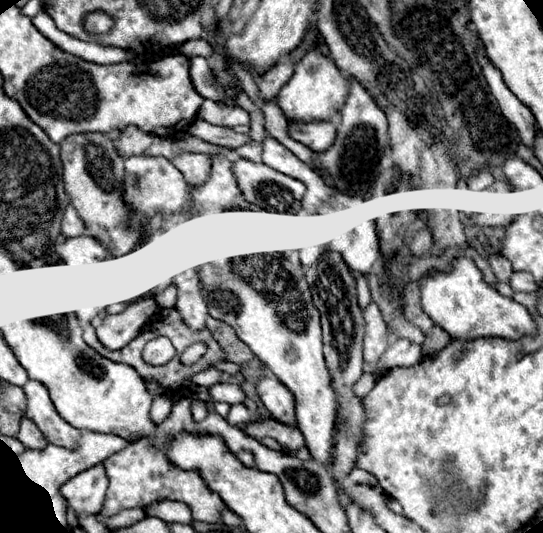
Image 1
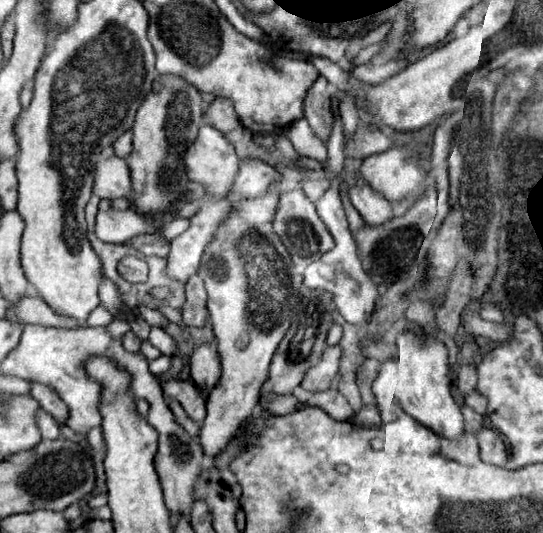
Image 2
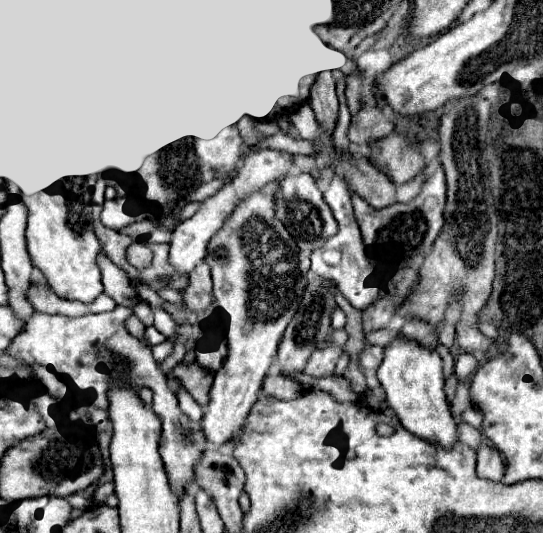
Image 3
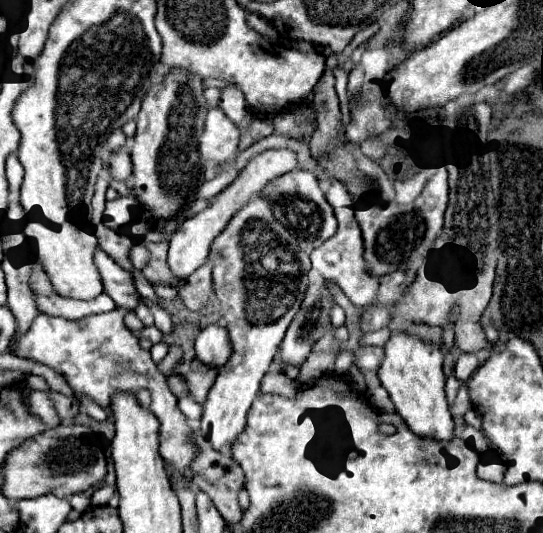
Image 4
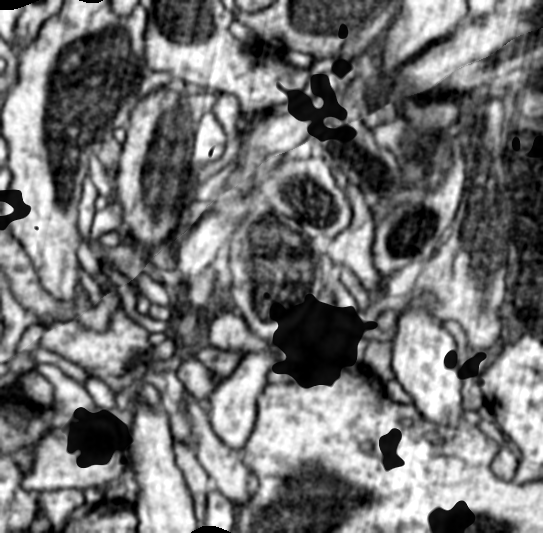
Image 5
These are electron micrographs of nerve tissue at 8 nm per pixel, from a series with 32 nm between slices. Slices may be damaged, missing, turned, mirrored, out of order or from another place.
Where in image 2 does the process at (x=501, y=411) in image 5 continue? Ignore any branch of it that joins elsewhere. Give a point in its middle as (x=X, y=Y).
(x=526, y=402)

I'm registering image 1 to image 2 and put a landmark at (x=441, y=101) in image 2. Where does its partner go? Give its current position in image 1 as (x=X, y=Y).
(x=307, y=0)

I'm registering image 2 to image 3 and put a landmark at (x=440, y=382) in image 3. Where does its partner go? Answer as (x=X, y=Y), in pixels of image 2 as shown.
(x=445, y=368)

